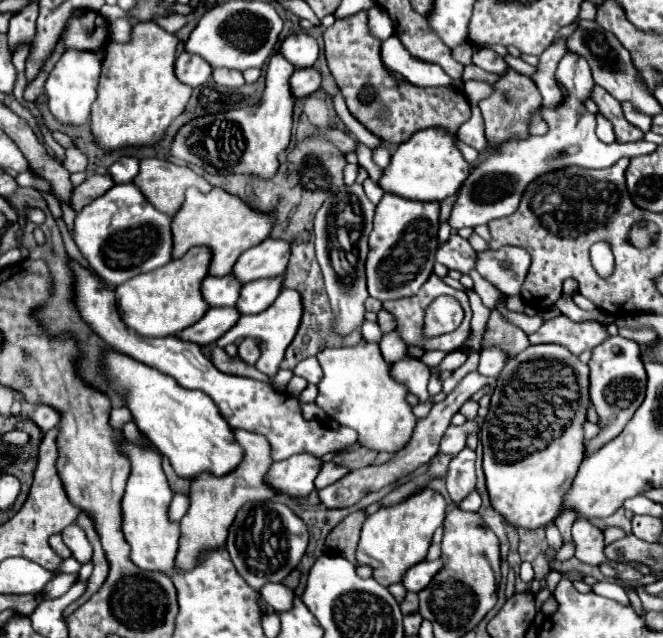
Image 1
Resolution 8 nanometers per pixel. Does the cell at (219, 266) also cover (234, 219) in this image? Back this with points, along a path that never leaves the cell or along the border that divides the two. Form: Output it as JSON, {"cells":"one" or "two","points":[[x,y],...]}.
{"cells":"one","points":[[231,243]]}

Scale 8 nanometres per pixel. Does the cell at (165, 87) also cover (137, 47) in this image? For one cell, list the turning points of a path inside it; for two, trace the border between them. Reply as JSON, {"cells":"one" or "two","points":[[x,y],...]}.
{"cells":"one","points":[[166,75],[146,61]]}

